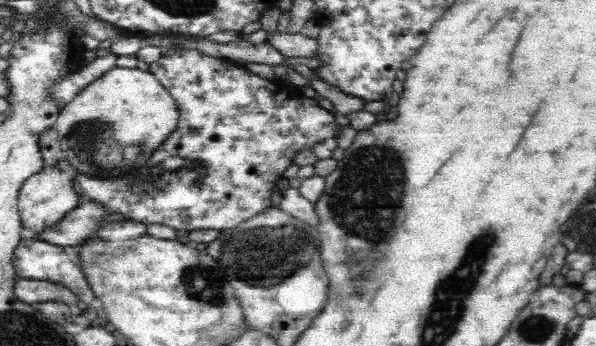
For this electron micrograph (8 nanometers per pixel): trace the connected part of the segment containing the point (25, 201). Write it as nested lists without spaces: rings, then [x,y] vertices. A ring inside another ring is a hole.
[[[44,166],[38,174],[27,178],[19,190],[18,208],[24,232],[42,235],[44,231],[55,227],[78,206],[80,195],[72,173],[61,172],[56,166]]]

